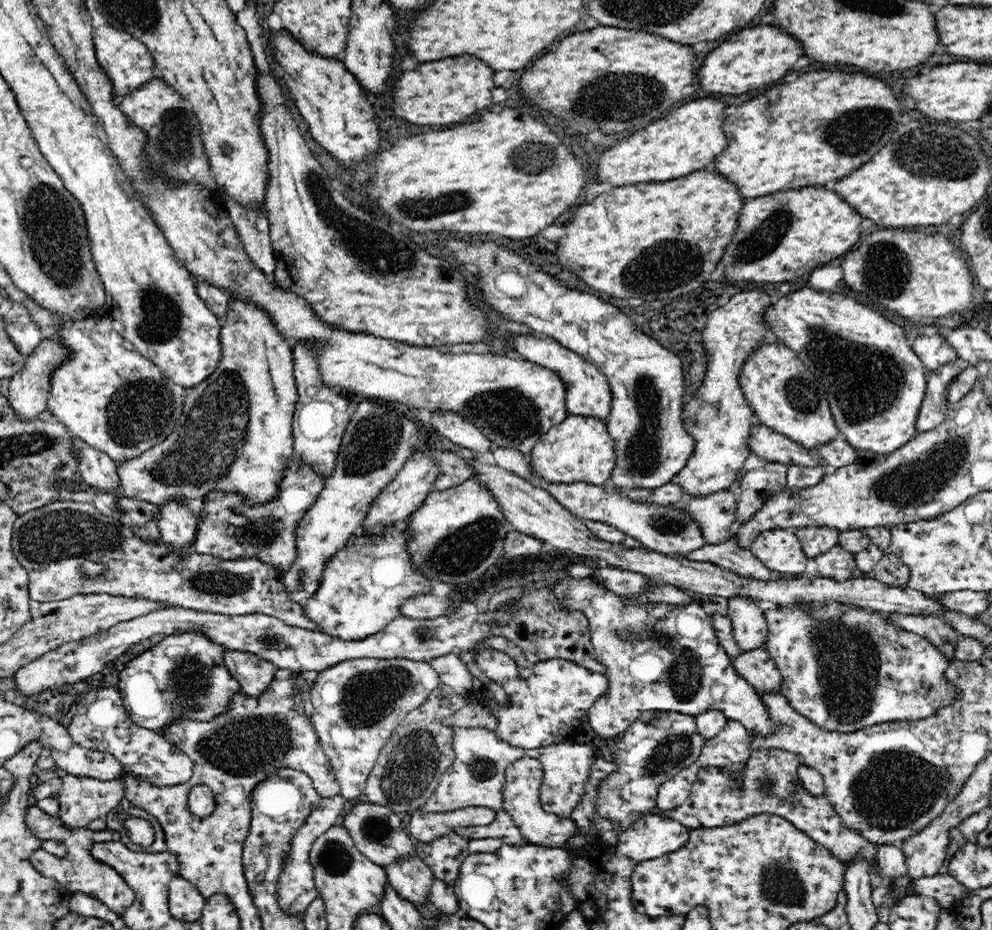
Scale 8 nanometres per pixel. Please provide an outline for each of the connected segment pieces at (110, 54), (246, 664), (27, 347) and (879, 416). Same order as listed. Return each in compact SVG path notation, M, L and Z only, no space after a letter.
M108 24L96 28L93 36L99 64L111 77L116 96L126 96L148 81L150 77L154 77L155 64L152 55L148 47L136 37Z
M228 650L225 654L225 660L227 660L227 668L229 668L232 677L240 682L242 694L247 696L250 701L260 699L275 684L275 674L279 669L274 664L255 656L255 654Z
M13 302L8 314L3 316L3 320L6 333L24 357L29 355L45 336L46 332L32 321L22 303Z
M803 287L802 290L796 290L792 294L785 294L776 304L770 304L766 314L764 314L765 324L769 330L772 330L778 336L780 342L784 343L790 350L796 352L801 358L804 366L812 372L822 383L827 394L829 406L831 407L832 416L835 417L835 424L838 425L839 432L845 436L847 443L853 446L860 453L876 453L880 455L890 454L897 448L903 447L909 440L915 438L918 434L918 416L924 395L927 392L927 373L923 367L922 360L911 346L906 344L906 337L902 334L902 328L898 328L898 324L890 322L888 318L882 318L882 314L878 314L876 310L868 308L858 302L854 302L848 296L842 296L838 292L830 294L829 292L818 292L810 287Z

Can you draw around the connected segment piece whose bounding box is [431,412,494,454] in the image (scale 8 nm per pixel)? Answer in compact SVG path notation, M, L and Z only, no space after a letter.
M446 412L446 414L433 414L431 416L433 428L441 436L445 436L445 442L451 448L466 452L488 452L494 448L491 440L476 425L464 417Z

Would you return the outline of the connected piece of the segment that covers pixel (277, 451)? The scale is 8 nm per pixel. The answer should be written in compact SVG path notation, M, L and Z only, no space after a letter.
M229 295L229 300L230 314L221 318L222 359L219 366L208 379L187 388L183 414L163 443L144 451L138 459L120 463L119 492L122 496L162 506L166 500L190 503L192 498L204 498L206 494L210 498L214 492L236 494L248 506L278 498L280 482L296 456L292 423L299 391L295 383L293 348L265 312L232 295Z

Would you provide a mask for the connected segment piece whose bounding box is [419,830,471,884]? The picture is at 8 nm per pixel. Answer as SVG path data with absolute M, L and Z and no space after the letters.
M454 830L432 842L423 843L419 852L435 878L449 884L459 875L459 868L470 853L469 841Z

